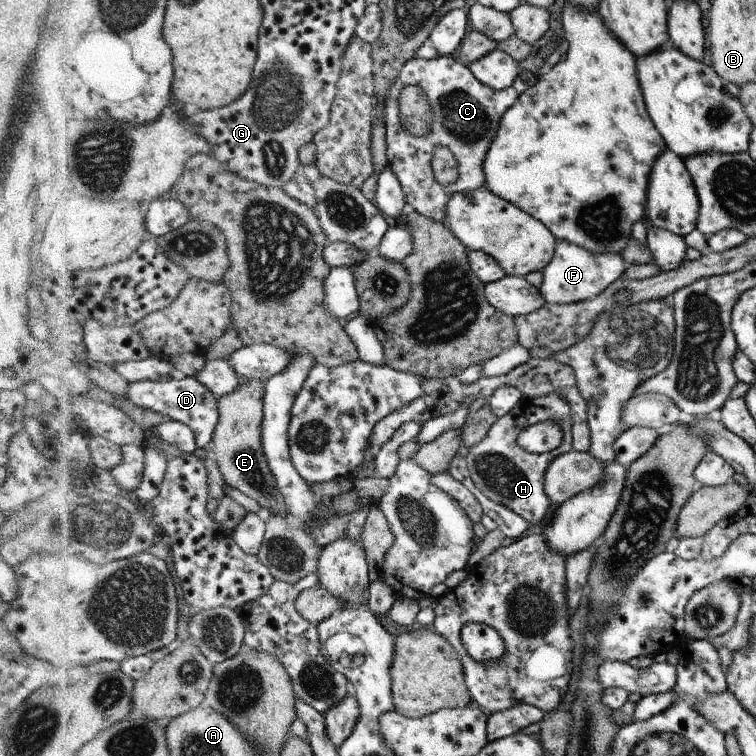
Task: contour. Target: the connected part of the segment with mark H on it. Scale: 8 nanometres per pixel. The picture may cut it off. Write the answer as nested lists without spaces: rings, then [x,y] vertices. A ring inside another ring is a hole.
[[[546,393],[542,397],[524,398],[509,414],[497,420],[482,442],[469,449],[465,460],[472,483],[486,498],[512,510],[528,525],[541,522],[552,503],[545,490],[547,470],[558,456],[573,450],[570,412],[568,404],[553,393]],[[548,418],[554,420],[563,431],[560,447],[540,455],[524,451],[518,444],[517,435],[526,424],[534,425]]]

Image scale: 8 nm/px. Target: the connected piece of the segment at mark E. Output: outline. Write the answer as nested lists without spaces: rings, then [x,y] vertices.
[[[250,379],[236,391],[219,400],[221,420],[215,434],[212,456],[221,467],[225,481],[232,487],[258,500],[265,514],[287,512],[287,501],[277,486],[276,478],[263,450],[263,421],[267,382],[264,379]]]

